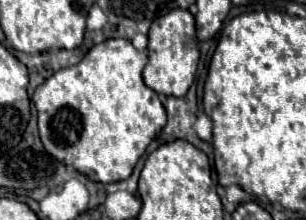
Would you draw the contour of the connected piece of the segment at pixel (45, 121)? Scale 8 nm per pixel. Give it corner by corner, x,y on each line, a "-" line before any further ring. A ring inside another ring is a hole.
107,39
95,45
81,63
59,69
43,85
37,87
33,103
39,113
39,137
49,155
57,161
75,167
79,173
99,183
113,183
127,179
133,173
135,163
145,153
147,145
159,135
167,123
165,107
159,101
159,95
149,89
141,77
143,67
147,65
147,53
137,51
127,39

